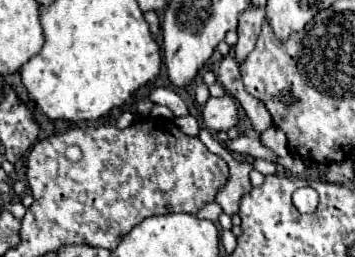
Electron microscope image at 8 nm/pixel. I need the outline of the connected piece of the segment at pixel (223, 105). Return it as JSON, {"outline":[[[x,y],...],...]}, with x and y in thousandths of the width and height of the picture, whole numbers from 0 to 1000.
{"outline":[[[651,370],[589,377],[572,416],[572,471],[589,510],[645,510],[673,471],[668,401]]]}

